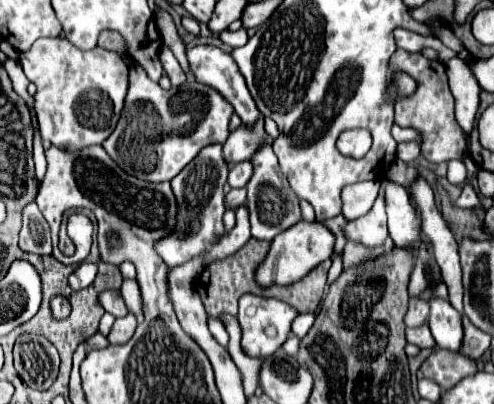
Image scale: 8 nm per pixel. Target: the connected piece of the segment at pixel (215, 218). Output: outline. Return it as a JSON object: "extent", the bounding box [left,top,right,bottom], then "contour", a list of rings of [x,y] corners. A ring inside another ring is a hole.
{"extent":[155,144,251,268],"contour":[[[213,144],[203,148],[199,156],[171,180],[171,188],[177,198],[177,224],[169,238],[161,238],[161,242],[155,242],[155,250],[165,264],[183,264],[195,256],[203,256],[207,268],[211,262],[235,254],[251,238],[249,222],[237,224],[229,232],[223,228],[223,214],[225,214],[223,184],[227,182],[227,174],[229,168],[227,162],[223,160],[221,146]]]}

